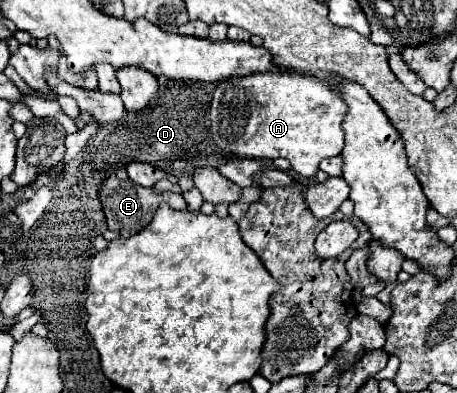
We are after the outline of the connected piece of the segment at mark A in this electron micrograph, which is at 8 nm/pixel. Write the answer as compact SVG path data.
M265 71L251 73L245 77L231 77L217 83L217 93L213 95L211 105L211 129L213 141L221 145L227 153L247 157L247 159L277 159L283 157L301 177L313 177L319 169L319 163L327 157L339 155L343 151L343 129L341 119L347 113L345 101L333 93L323 81L313 75L299 71Z

